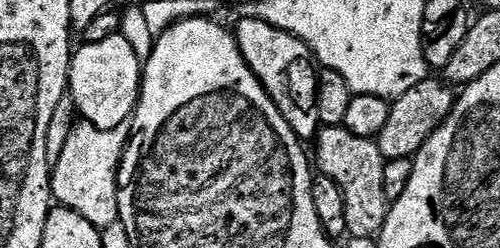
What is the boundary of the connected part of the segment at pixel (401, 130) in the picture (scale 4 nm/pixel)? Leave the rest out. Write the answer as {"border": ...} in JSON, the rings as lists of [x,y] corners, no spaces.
{"border":[[[427,78],[419,82],[419,86],[411,86],[407,94],[398,96],[390,103],[387,122],[375,138],[383,158],[388,162],[408,160],[416,156],[417,151],[427,142],[427,138],[431,138],[431,134],[435,134],[435,130],[439,130],[441,123],[449,117],[454,99],[454,89],[441,78]]]}

